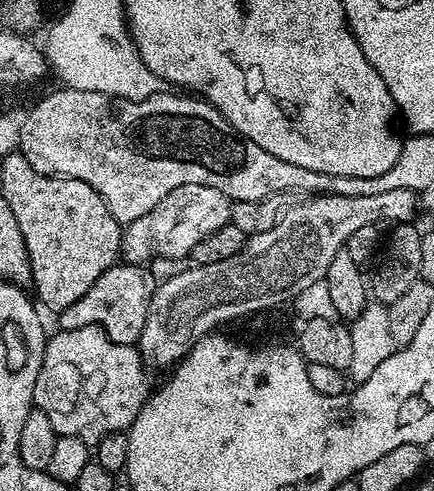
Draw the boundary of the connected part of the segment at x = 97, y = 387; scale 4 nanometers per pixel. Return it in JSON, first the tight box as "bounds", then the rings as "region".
{"bounds":[33,327,151,445],"region":[[[102,327],[58,330],[56,334],[50,334],[45,345],[43,365],[33,390],[34,408],[47,413],[47,421],[51,421],[51,429],[55,429],[58,437],[79,437],[83,442],[95,445],[107,433],[128,432],[151,394],[150,372],[141,360],[140,350],[128,343],[111,341]]]}

